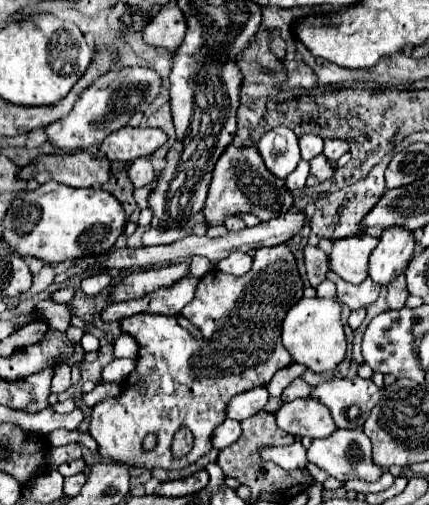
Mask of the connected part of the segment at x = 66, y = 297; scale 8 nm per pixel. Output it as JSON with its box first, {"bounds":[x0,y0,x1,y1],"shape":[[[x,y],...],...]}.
{"bounds":[51,287,75,303],"shape":[[[63,287],[63,289],[53,291],[53,293],[51,293],[51,299],[53,299],[55,303],[71,303],[73,295],[75,295],[75,289],[73,289],[73,287]]]}

